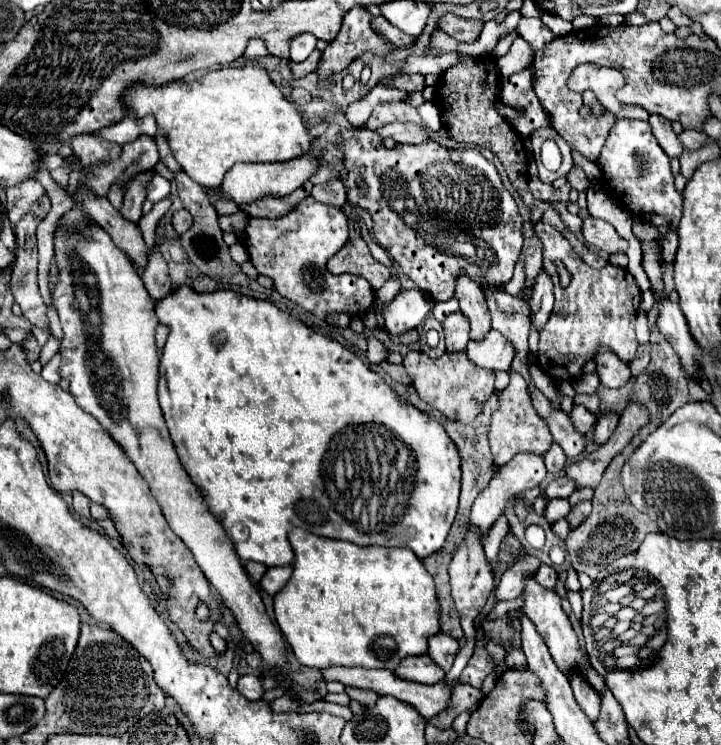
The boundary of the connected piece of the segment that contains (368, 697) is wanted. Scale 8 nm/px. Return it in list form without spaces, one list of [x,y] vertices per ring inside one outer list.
[[[346,688],[346,694],[352,698],[352,700],[356,700],[356,702],[360,702],[364,708],[370,708],[370,706],[374,706],[376,704],[376,700],[378,700],[378,694],[374,694],[374,692],[370,692],[370,690],[358,690],[358,688]]]

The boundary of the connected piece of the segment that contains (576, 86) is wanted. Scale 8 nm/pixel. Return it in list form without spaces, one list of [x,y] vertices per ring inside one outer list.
[[[580,64],[576,70],[572,70],[568,78],[568,88],[572,92],[584,92],[592,90],[596,92],[602,106],[612,112],[616,118],[638,118],[648,120],[648,112],[642,106],[622,104],[616,100],[616,90],[624,86],[624,76],[616,68],[608,66],[596,66],[596,64]]]

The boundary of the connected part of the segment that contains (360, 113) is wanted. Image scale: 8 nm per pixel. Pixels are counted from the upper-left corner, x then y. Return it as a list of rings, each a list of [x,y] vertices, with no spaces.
[[[374,86],[370,92],[363,98],[348,104],[344,108],[344,116],[348,122],[355,128],[361,128],[365,125],[375,106],[382,102],[400,101],[406,97],[409,92],[400,92],[400,90],[386,90],[382,86]]]

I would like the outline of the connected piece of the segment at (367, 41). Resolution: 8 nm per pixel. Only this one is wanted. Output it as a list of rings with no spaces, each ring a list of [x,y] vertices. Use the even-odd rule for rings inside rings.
[[[360,6],[348,10],[348,14],[342,20],[340,32],[322,52],[316,72],[322,76],[332,76],[344,70],[354,58],[362,56],[364,52],[380,56],[390,54],[394,46],[384,42],[384,38],[370,28],[370,20],[372,16]]]

